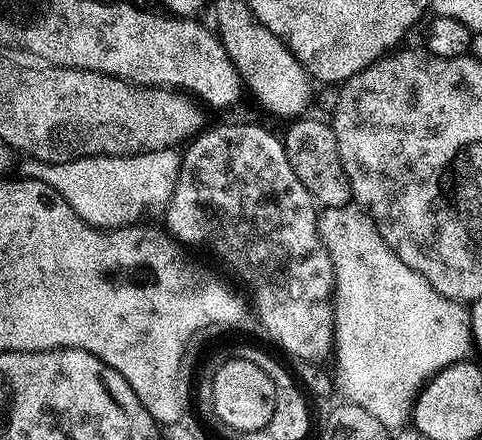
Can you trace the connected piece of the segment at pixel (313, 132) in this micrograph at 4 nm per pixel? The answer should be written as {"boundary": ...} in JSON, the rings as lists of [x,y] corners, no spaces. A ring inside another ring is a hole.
{"boundary":[[[298,118],[287,132],[284,132],[284,143],[288,162],[292,170],[296,170],[296,178],[304,182],[304,190],[313,198],[315,205],[322,208],[344,206],[351,203],[348,174],[344,174],[344,166],[340,162],[340,150],[336,146],[336,134],[329,123],[322,120],[306,120]]]}

